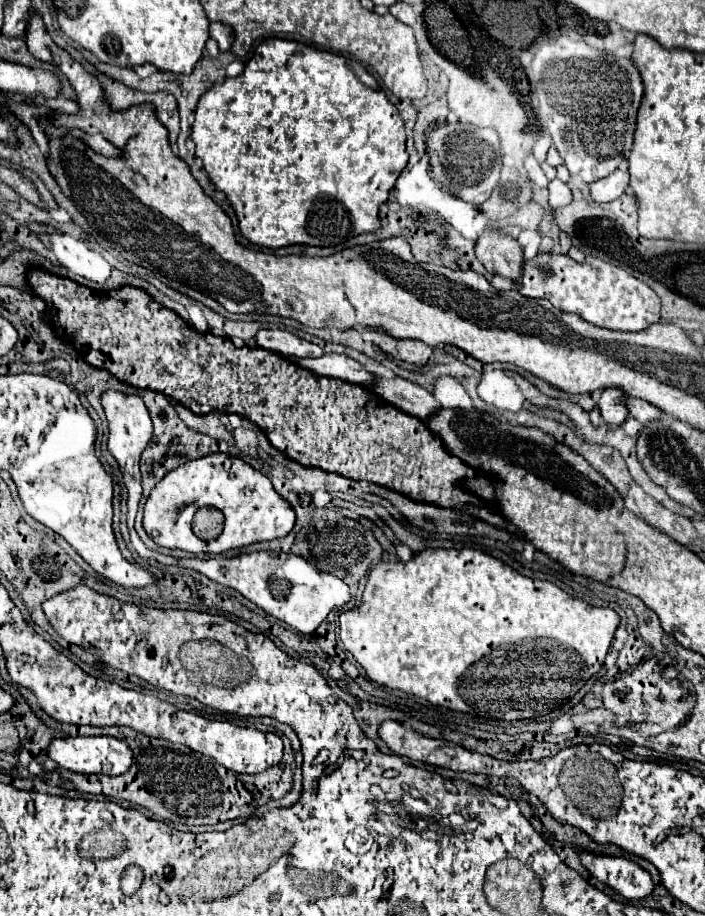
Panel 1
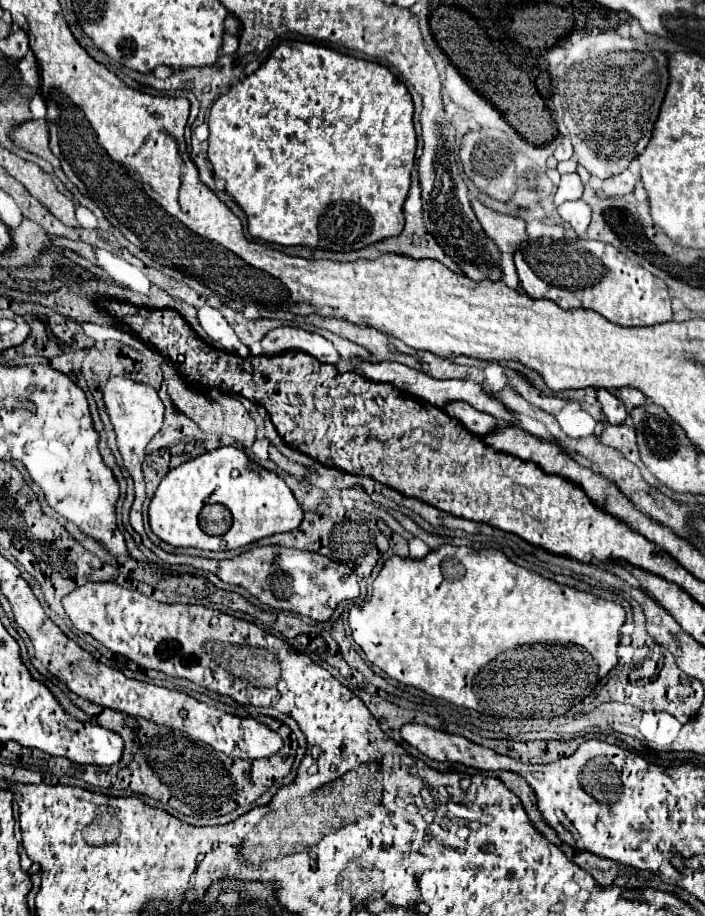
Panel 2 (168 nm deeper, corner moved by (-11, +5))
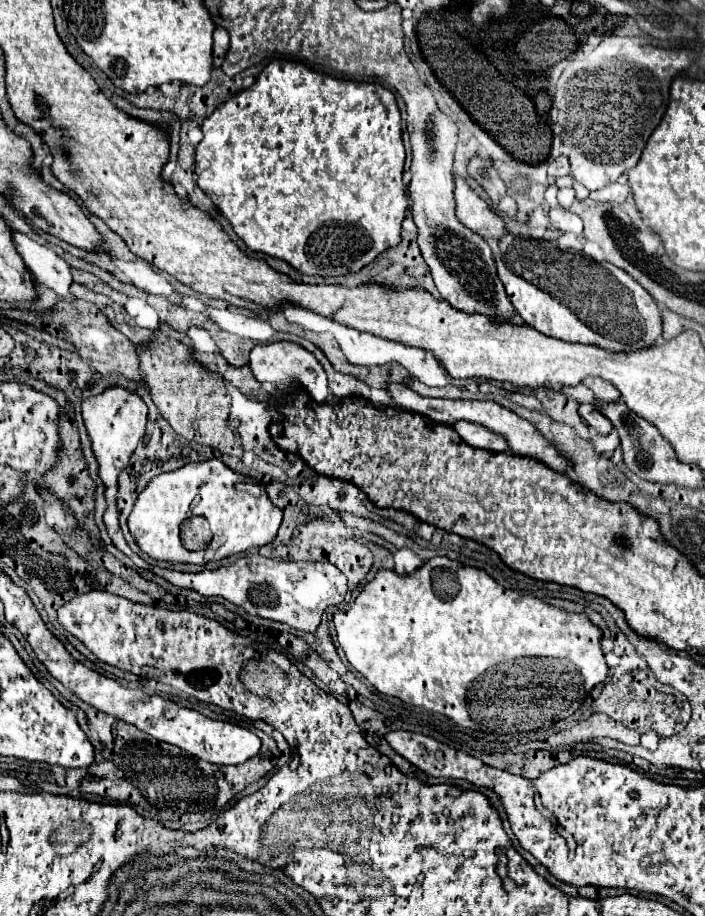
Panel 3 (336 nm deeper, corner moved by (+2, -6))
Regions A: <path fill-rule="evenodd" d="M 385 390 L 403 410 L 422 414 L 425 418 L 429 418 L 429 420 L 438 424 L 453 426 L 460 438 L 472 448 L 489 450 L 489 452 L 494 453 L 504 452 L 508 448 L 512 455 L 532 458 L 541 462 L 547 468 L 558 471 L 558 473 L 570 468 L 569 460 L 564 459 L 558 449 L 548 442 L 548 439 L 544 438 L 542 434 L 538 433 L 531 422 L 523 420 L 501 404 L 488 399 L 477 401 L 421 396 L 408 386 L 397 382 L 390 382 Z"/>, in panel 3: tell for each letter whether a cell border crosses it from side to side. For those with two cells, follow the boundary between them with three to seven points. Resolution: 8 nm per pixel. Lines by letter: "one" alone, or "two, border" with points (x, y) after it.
A: two, border (452, 425), (460, 419), (479, 423), (498, 433), (508, 447)

